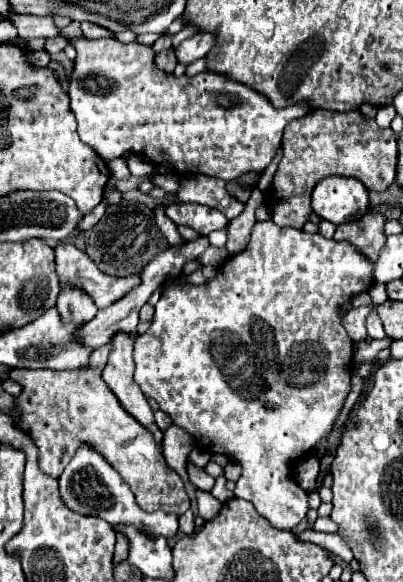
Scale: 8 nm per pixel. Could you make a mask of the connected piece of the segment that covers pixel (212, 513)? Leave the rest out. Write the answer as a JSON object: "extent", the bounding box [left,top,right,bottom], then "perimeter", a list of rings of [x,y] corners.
{"extent":[196,491,222,521],"perimeter":[[[196,491],[196,503],[198,503],[198,515],[204,517],[206,521],[214,519],[222,509],[222,503],[204,491]]]}

